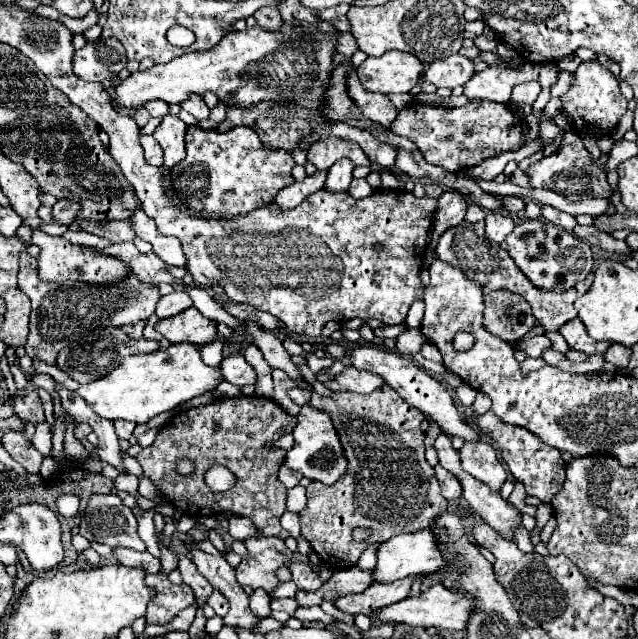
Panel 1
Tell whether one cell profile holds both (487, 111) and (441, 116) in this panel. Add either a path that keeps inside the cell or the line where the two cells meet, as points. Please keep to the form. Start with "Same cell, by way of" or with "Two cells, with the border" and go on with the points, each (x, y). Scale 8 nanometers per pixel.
Same cell, by way of (464, 119)

